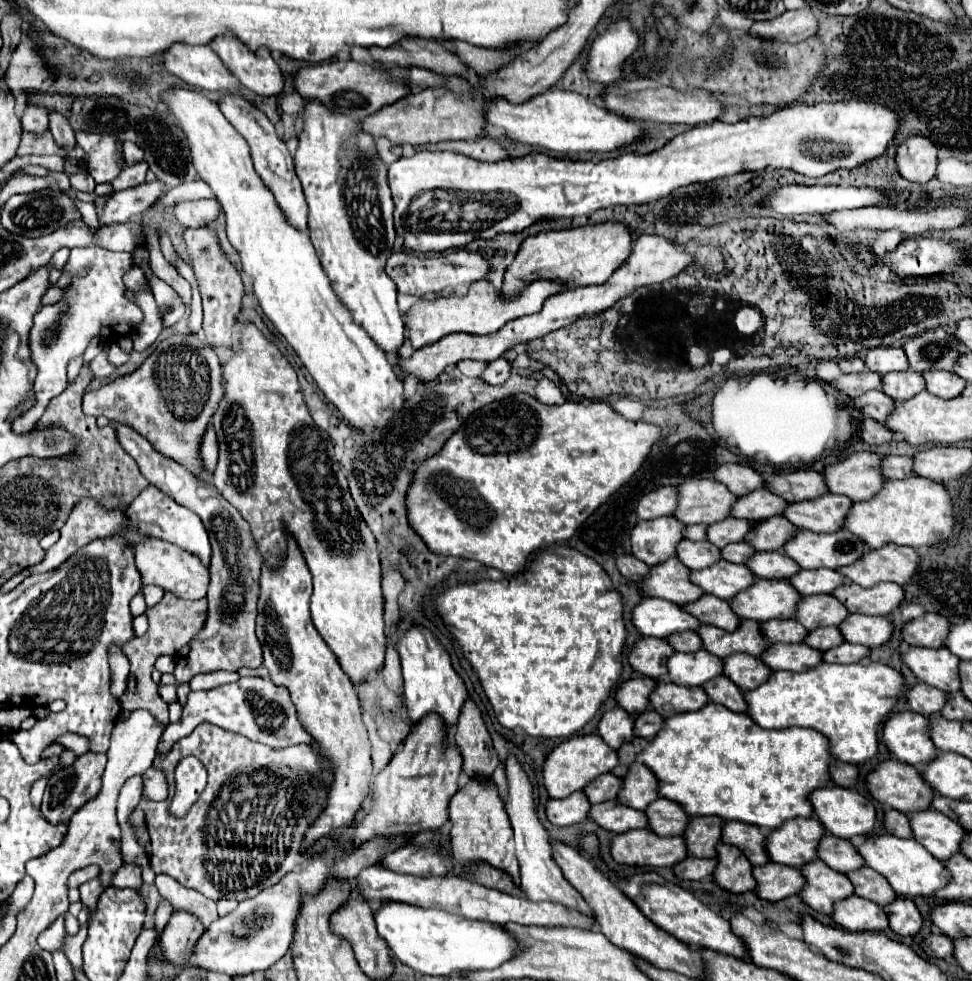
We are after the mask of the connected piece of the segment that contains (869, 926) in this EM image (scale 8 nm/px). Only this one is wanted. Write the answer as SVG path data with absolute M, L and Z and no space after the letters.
M850 896L838 902L832 918L836 924L852 932L882 932L888 928L888 914L882 906L860 896Z

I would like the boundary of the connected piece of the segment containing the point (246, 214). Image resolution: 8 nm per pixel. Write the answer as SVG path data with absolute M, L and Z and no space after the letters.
M170 88L162 92L162 102L190 144L196 172L224 208L228 240L238 250L242 268L250 276L254 294L268 320L296 350L316 386L350 426L358 430L386 428L406 408L402 380L396 376L386 354L374 346L372 338L340 306L308 234L300 234L284 222L272 192L254 172L246 140L204 92Z

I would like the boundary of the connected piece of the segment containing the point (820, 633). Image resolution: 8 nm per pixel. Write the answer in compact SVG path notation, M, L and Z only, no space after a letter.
M830 626L830 628L816 628L816 630L812 630L812 632L808 634L808 638L806 638L806 644L808 644L808 646L818 648L818 650L822 650L822 652L826 652L826 650L830 650L830 648L834 648L834 646L840 646L842 642L846 642L846 640L844 640L844 636L840 634L840 630L834 628L834 626Z

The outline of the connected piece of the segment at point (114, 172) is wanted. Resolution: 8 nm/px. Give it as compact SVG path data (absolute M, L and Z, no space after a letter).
M76 134L78 146L86 152L88 170L98 184L112 182L124 168L118 152L118 140L98 134Z

